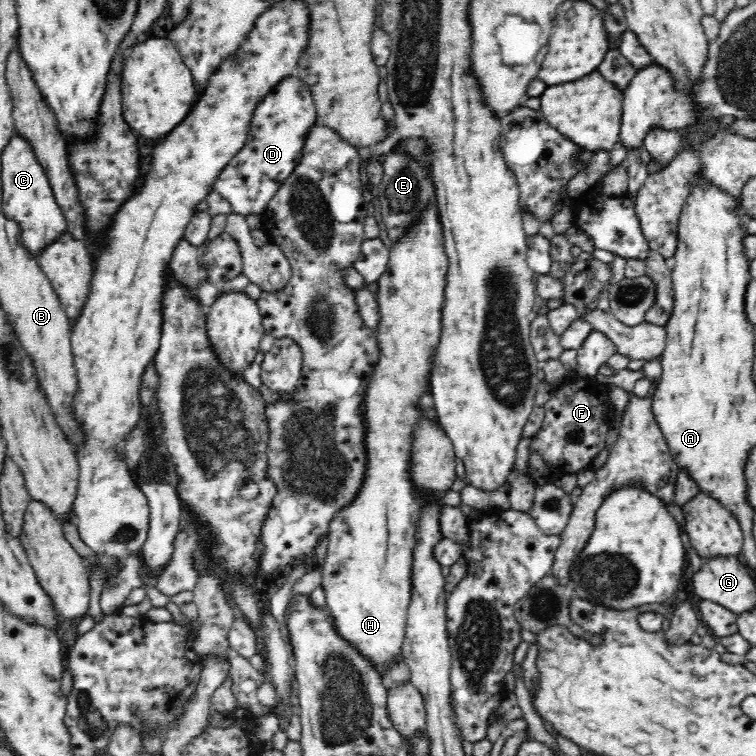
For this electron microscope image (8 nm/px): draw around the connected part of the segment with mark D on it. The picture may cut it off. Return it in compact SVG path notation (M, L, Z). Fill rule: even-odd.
M295 74L279 80L253 108L244 144L218 172L212 190L230 202L232 213L262 216L280 185L300 162L305 134L317 123L317 112L310 87Z

